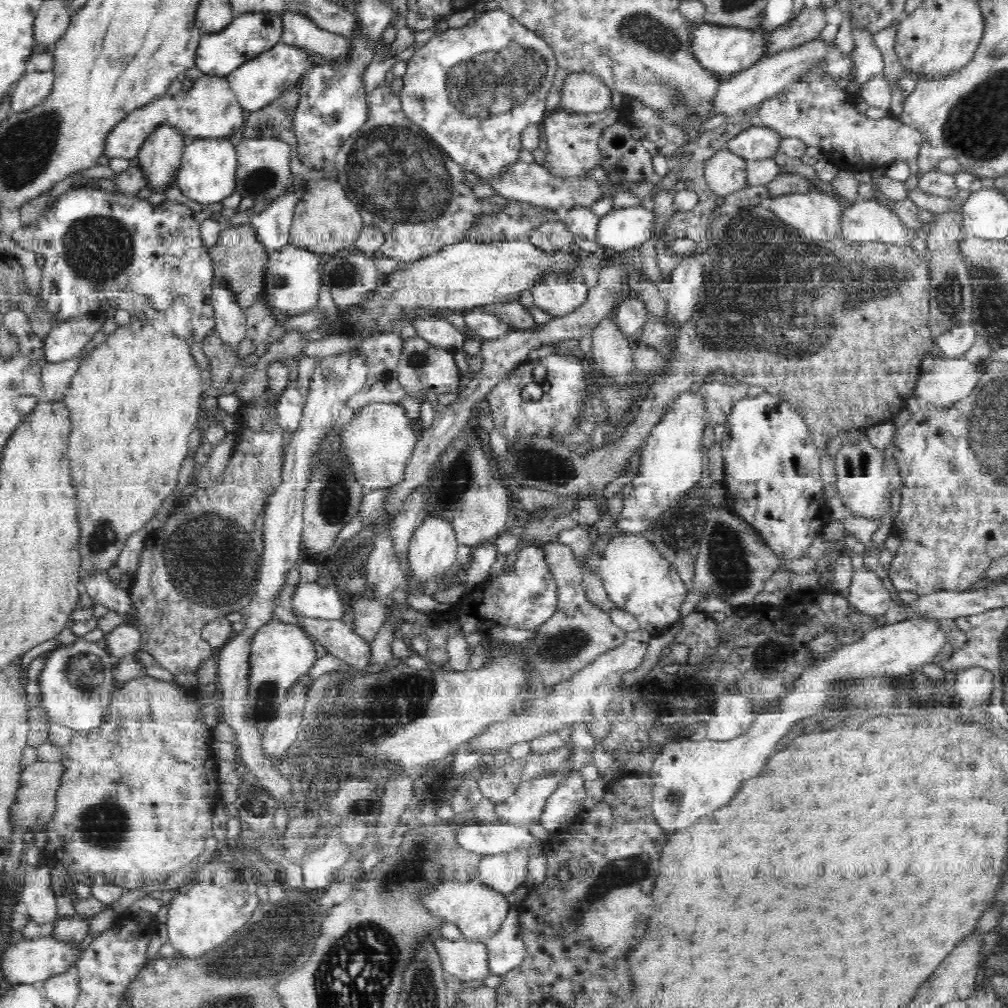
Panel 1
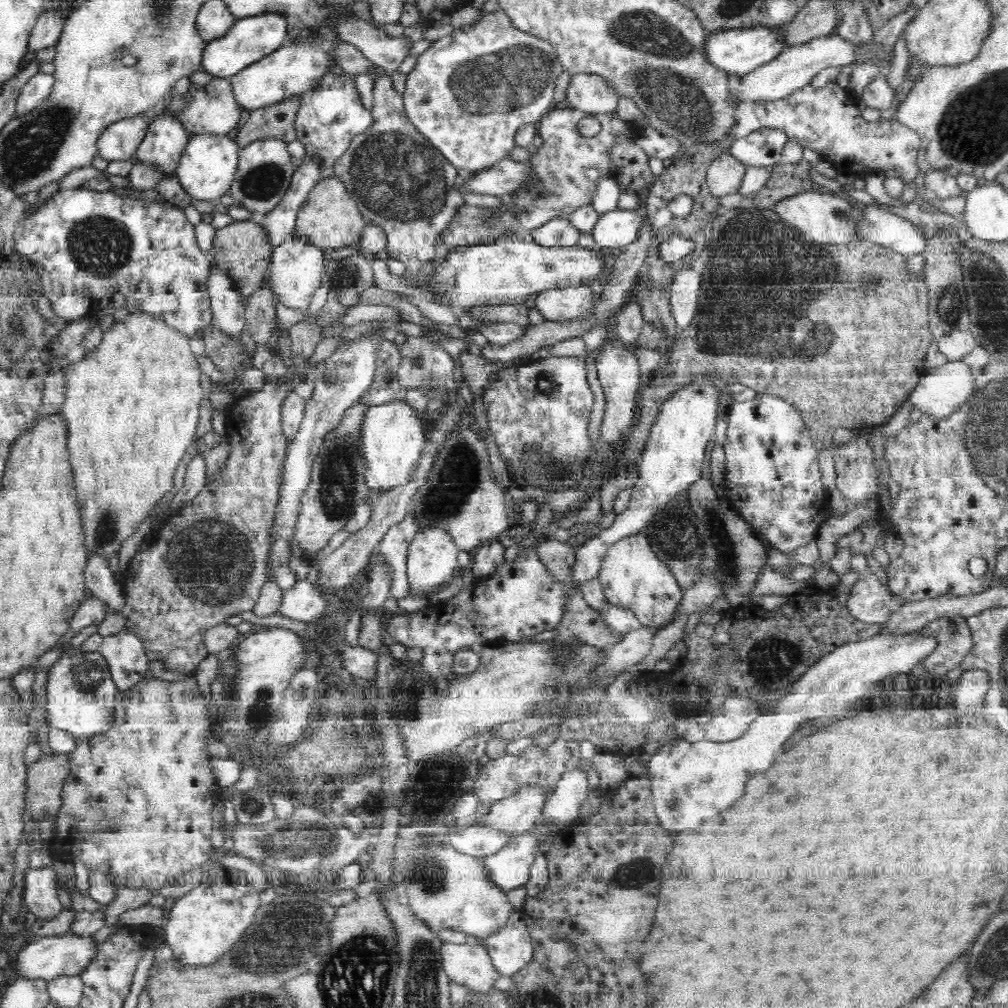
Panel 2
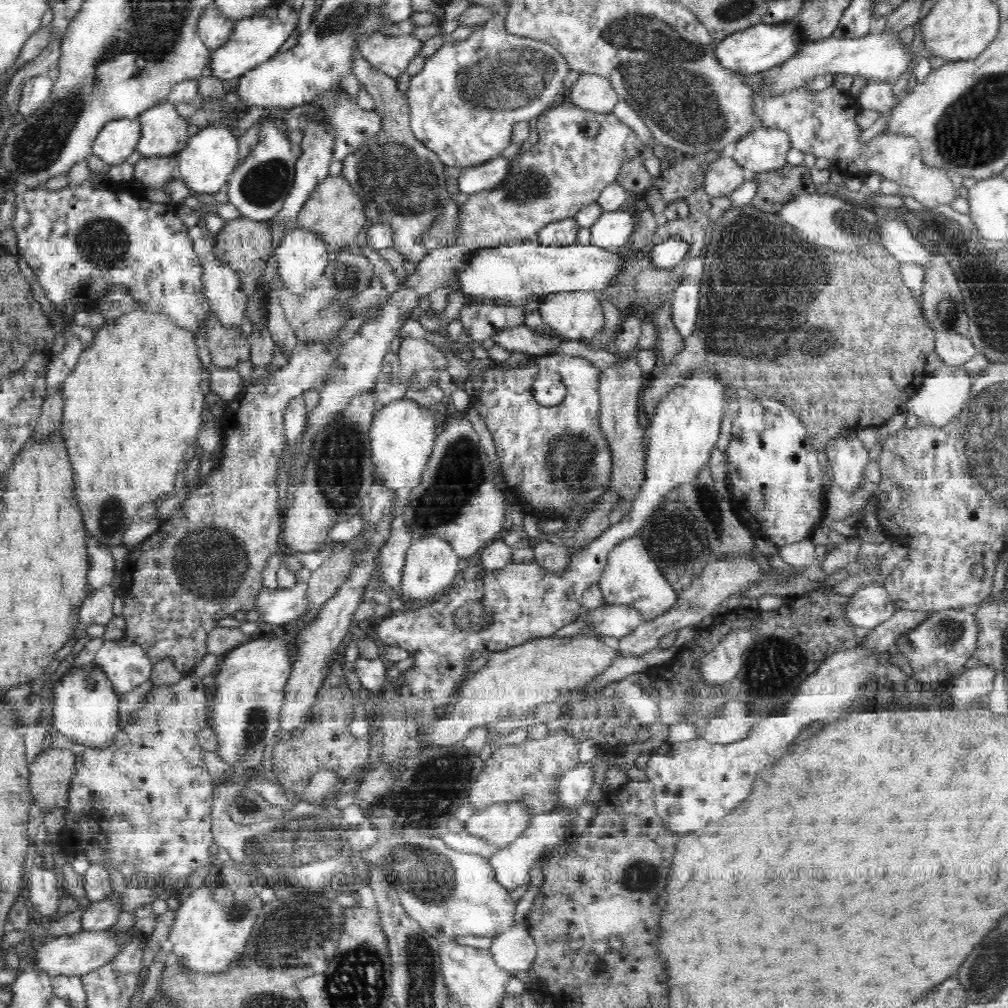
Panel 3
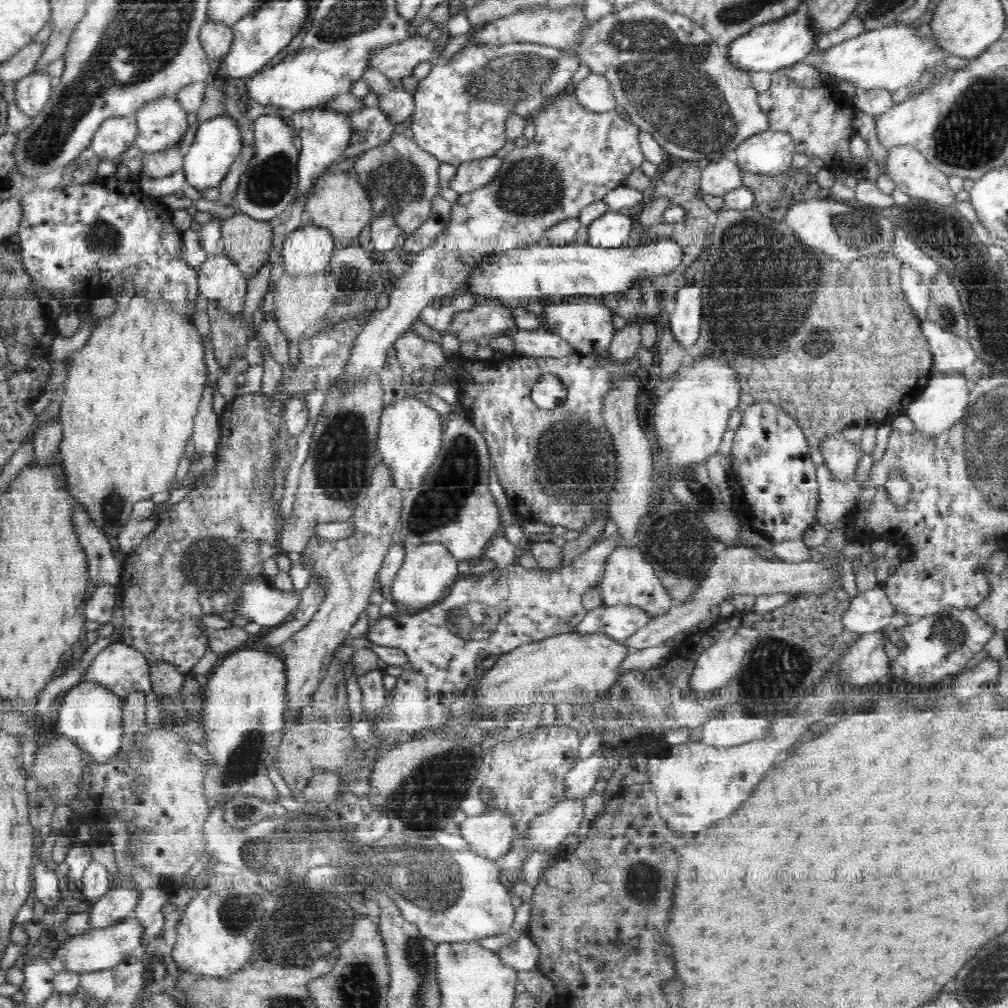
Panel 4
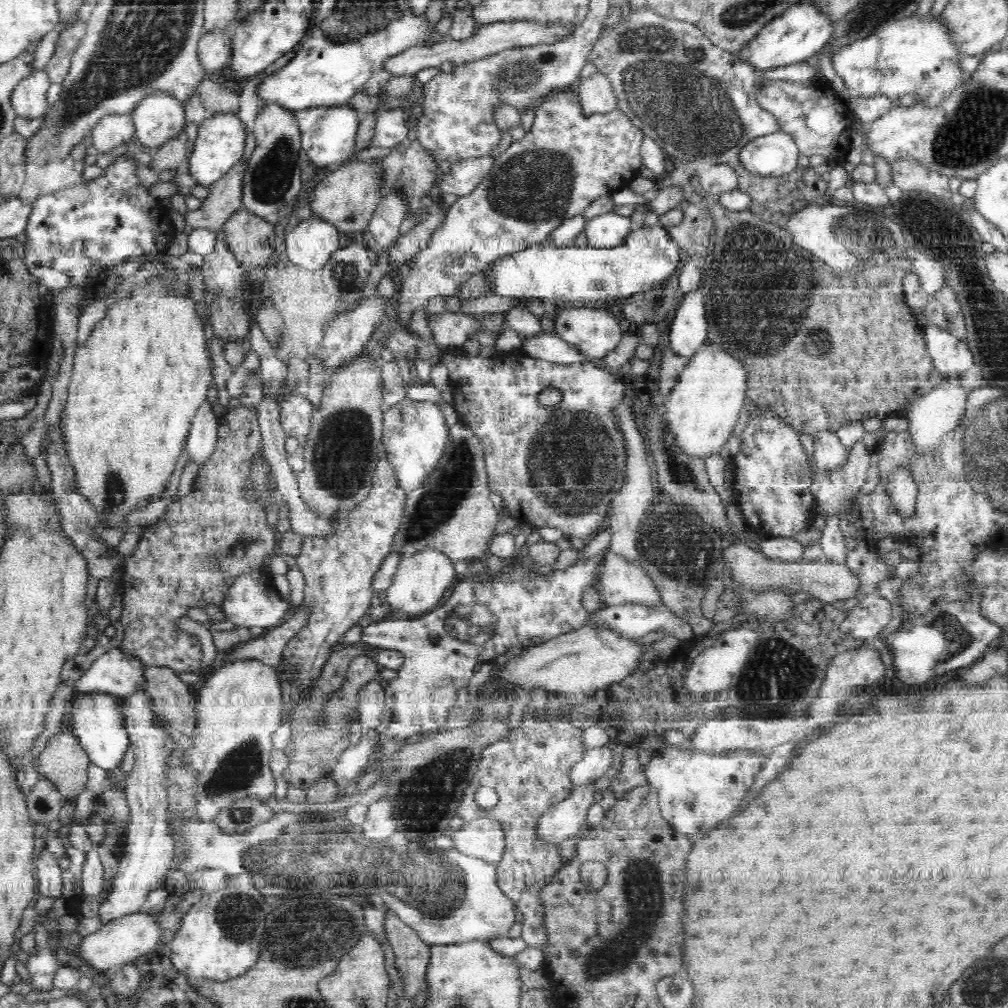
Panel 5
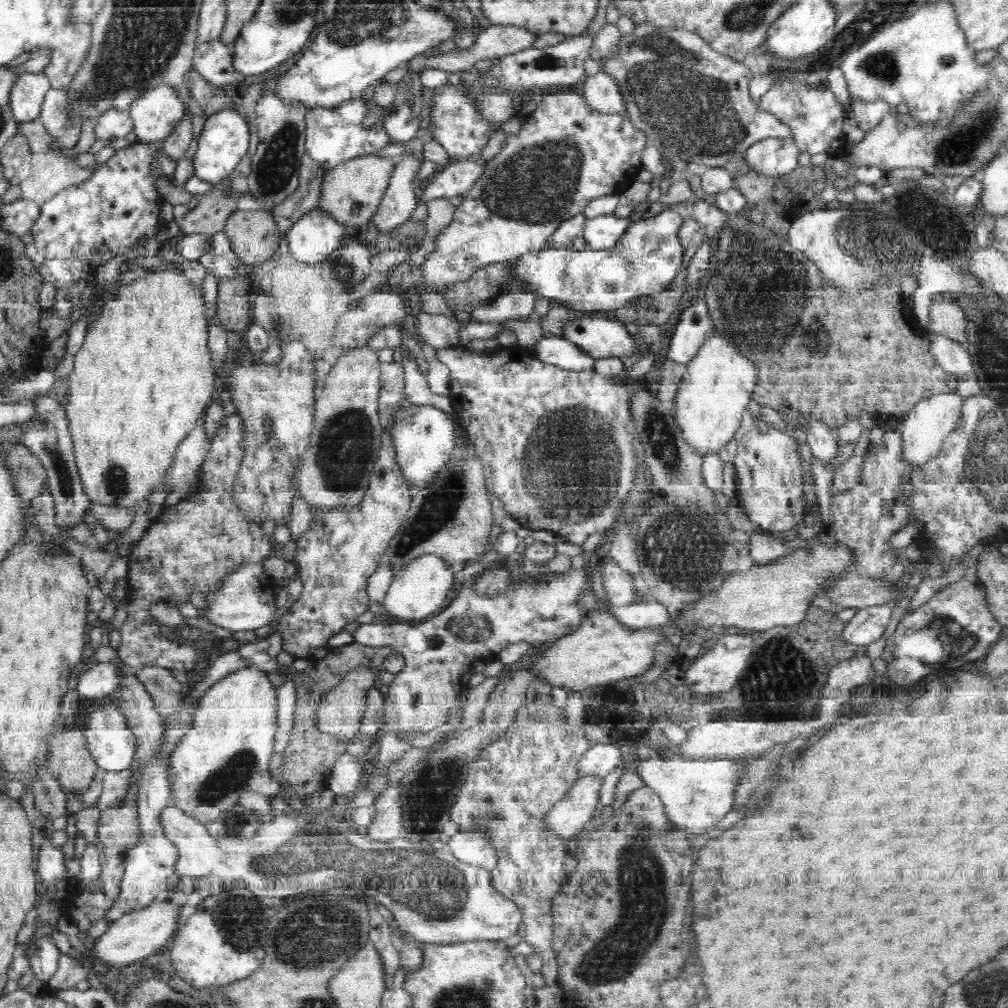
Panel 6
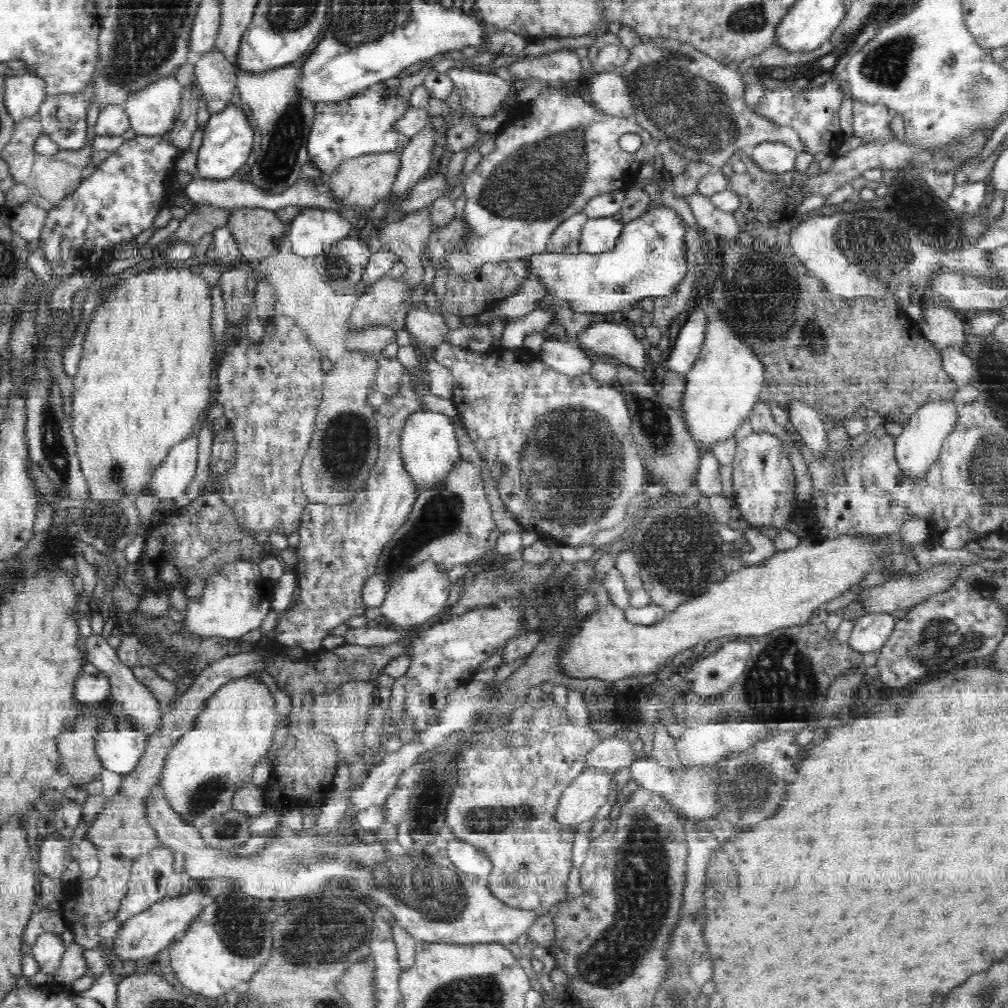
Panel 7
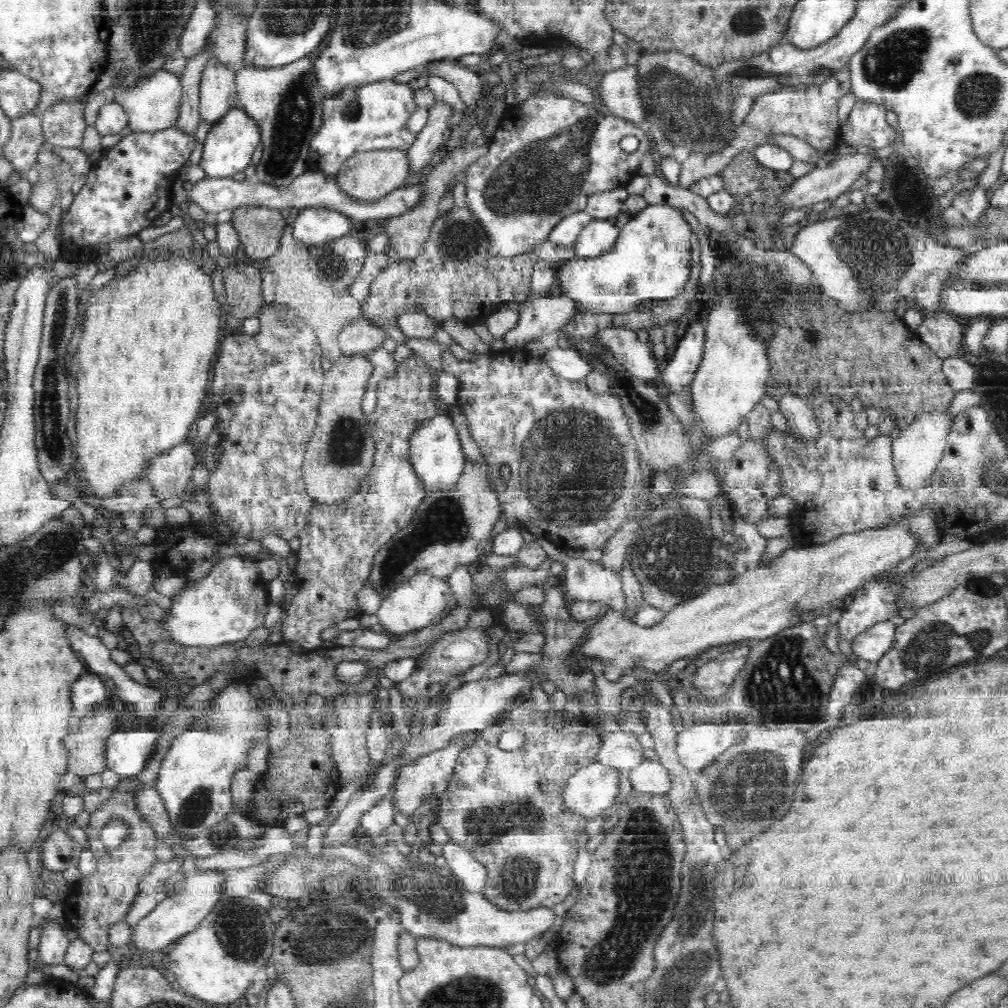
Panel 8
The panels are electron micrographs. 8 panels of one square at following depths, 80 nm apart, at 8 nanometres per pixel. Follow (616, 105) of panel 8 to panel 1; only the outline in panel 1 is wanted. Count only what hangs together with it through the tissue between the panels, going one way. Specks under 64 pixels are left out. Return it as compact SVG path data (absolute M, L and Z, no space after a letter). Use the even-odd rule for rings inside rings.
M568 72L560 90L560 110L573 115L600 112L611 106L611 91L600 79L585 72Z

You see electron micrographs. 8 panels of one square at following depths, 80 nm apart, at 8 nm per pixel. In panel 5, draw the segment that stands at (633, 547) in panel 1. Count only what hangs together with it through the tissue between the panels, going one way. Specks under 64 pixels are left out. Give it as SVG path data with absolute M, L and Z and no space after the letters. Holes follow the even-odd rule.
M608 553L602 565L598 587L604 606L638 604L653 610L668 606L638 558L629 560L621 554Z

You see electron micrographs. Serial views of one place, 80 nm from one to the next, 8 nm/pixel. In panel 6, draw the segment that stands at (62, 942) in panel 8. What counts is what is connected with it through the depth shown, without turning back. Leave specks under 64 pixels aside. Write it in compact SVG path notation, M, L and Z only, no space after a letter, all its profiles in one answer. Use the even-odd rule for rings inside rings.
M49 936L42 937L28 950L30 968L35 978L47 984L56 972L61 958L60 950Z

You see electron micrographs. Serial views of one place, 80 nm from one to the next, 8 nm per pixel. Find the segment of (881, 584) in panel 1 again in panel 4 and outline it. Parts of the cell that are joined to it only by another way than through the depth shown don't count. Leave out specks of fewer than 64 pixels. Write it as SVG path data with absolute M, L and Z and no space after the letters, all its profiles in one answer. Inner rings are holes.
M881 584L860 590L850 601L848 611L843 616L846 628L854 632L872 632L889 626L896 613L891 600Z

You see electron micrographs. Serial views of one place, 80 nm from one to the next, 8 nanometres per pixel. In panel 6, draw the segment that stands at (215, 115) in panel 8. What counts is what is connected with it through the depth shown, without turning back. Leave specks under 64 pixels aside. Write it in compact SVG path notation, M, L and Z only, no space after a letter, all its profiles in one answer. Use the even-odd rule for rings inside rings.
M221 38L200 41L194 51L194 69L216 86L238 89L241 80L232 64L233 52L232 45Z

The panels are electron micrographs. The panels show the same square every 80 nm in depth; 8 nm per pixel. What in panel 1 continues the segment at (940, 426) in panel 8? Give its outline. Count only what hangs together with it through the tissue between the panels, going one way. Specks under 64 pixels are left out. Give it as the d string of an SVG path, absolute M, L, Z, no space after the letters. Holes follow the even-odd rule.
M945 357L919 377L915 393L920 402L930 402L944 409L968 397L977 388L978 369L964 357Z

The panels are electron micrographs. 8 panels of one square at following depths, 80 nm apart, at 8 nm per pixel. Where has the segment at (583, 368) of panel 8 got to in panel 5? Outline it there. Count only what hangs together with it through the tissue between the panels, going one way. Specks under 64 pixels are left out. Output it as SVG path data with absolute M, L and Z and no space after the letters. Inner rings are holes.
M540 332L539 334L522 338L520 350L528 357L561 364L587 360L576 351L576 348L559 338L554 332Z

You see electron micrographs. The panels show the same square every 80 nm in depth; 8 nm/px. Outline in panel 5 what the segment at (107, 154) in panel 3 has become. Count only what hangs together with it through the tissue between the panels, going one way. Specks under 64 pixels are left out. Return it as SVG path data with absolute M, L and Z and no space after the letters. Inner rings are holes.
M133 115L103 116L91 135L92 145L98 154L106 154L122 144L130 144L135 133Z

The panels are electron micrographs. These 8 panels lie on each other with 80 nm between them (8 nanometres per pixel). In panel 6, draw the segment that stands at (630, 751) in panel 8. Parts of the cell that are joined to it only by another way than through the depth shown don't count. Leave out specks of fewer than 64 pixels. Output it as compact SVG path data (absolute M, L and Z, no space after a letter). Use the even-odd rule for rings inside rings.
M595 744L590 746L576 764L578 779L594 776L603 779L621 762L621 753L614 744Z

